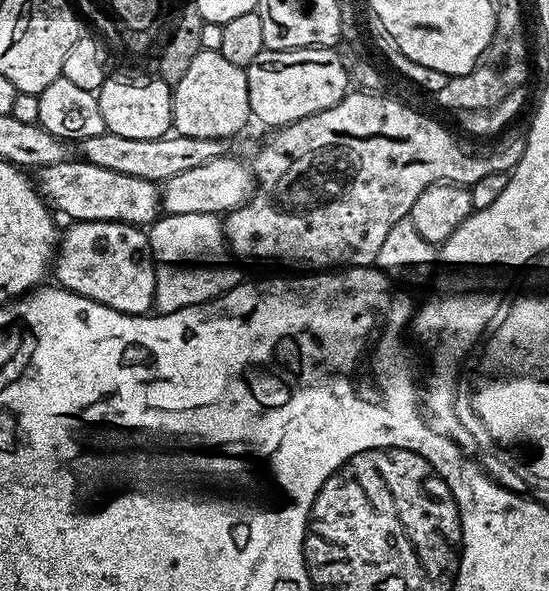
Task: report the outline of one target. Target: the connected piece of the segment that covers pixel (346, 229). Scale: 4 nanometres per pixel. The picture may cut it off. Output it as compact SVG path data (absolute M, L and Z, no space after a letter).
M363 89L349 90L338 105L330 109L322 109L310 117L302 117L298 121L288 124L287 127L277 127L271 132L272 135L260 147L260 152L250 159L253 175L256 176L256 191L248 203L242 204L237 211L229 211L223 216L224 238L230 248L231 254L237 260L253 259L256 263L273 263L276 267L285 267L288 273L323 273L333 269L346 267L370 267L375 264L382 245L385 244L386 235L390 233L398 221L411 216L414 201L418 201L418 193L435 183L458 183L461 187L471 188L472 184L482 181L482 177L490 177L490 173L511 172L513 167L522 161L525 140L512 139L508 147L496 151L493 155L468 156L462 148L456 144L456 139L440 123L435 123L428 115L391 99L385 93L373 93Z

